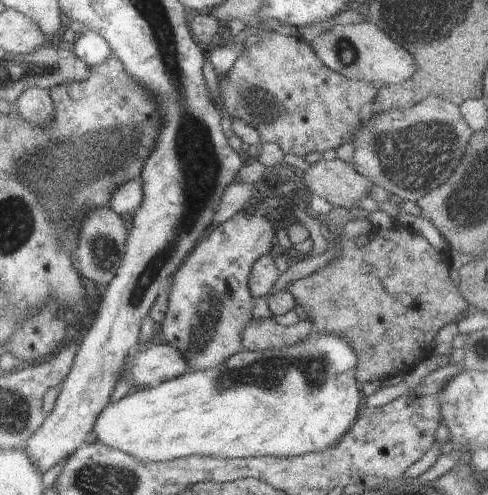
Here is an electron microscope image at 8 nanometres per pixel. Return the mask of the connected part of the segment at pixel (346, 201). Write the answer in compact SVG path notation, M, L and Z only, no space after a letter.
M320 159L305 170L304 180L312 194L336 207L357 211L356 203L367 197L371 182L342 159Z

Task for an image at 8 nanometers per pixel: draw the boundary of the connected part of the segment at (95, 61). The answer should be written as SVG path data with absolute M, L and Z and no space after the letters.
M86 31L77 35L73 53L91 70L102 64L113 52L103 36Z

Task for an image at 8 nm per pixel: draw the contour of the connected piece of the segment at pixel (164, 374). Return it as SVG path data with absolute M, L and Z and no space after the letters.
M150 345L127 360L123 374L131 376L136 388L153 387L190 371L188 361L172 345Z

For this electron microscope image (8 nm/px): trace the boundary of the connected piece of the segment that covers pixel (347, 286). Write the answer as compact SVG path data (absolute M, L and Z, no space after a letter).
M395 222L395 225L391 228L378 227L376 232L373 234L364 233L365 235L359 236L359 238L347 239L344 234L341 233L340 236L333 239L330 242L330 246L338 247L338 253L336 258L332 258L326 266L318 268L312 274L299 279L295 282L290 282L287 285L288 292L295 298L295 302L298 302L302 306L302 310L306 312L306 316L310 319L313 325L313 331L320 335L336 335L345 339L349 345L353 348L353 351L357 354L357 369L355 370L355 379L359 386L371 383L379 382L384 383L384 380L388 376L396 374L406 374L411 371L419 361L426 359L432 355L433 352L433 342L435 336L444 327L451 322L454 323L459 320L464 314L468 313L471 309L470 305L462 297L457 286L450 279L450 269L451 263L444 262L444 256L440 254L435 248L432 248L430 242L422 236L419 232L416 232L411 224L400 224L400 222Z

